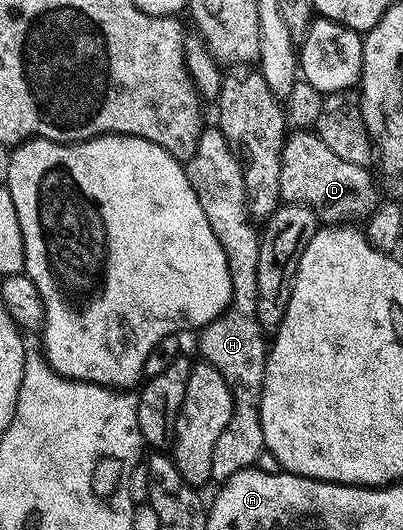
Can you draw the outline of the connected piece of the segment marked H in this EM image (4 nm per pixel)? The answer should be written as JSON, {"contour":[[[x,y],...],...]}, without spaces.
{"contour":[[[204,126],[193,157],[186,160],[185,170],[189,185],[193,185],[193,193],[197,193],[197,201],[201,201],[201,209],[205,209],[205,217],[209,217],[209,229],[213,229],[217,241],[221,241],[221,249],[225,249],[231,278],[231,303],[227,310],[198,332],[202,362],[213,365],[213,369],[225,377],[233,397],[233,417],[229,417],[225,433],[217,437],[217,445],[213,448],[211,478],[222,485],[241,469],[256,466],[260,462],[259,454],[262,456],[265,451],[261,433],[261,393],[269,343],[266,338],[263,340],[265,330],[257,317],[257,259],[261,231],[258,226],[255,228],[256,220],[247,203],[242,162],[218,126]]]}

